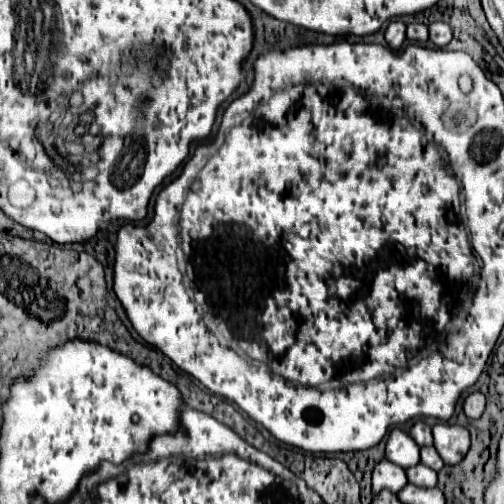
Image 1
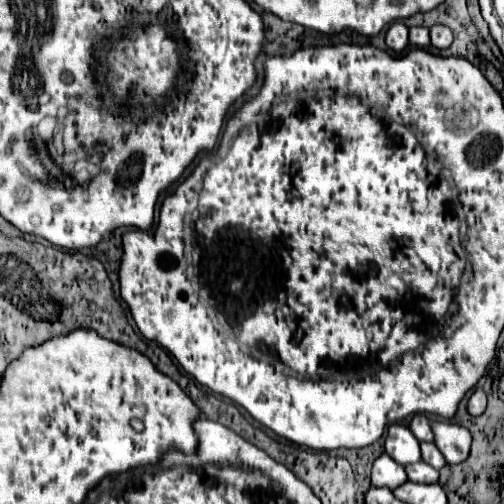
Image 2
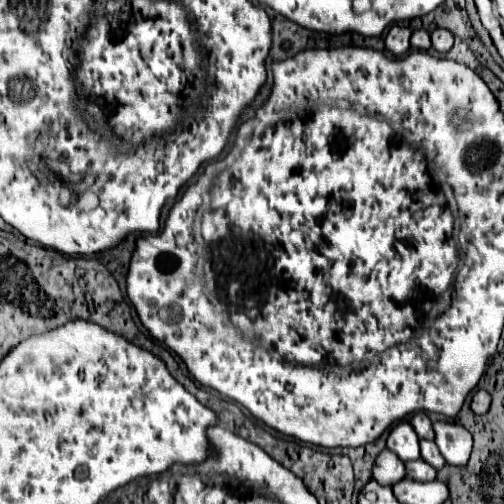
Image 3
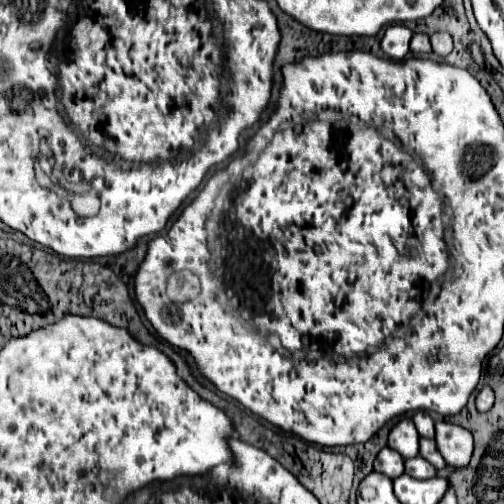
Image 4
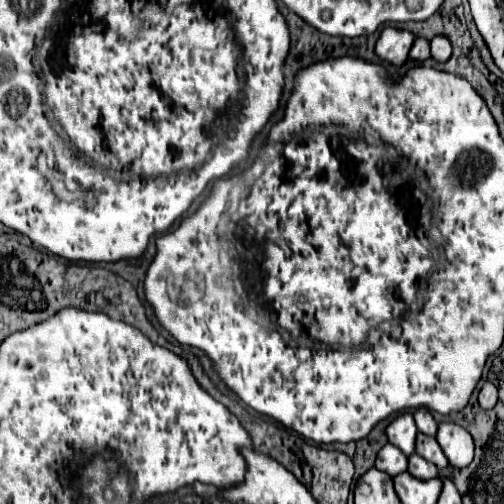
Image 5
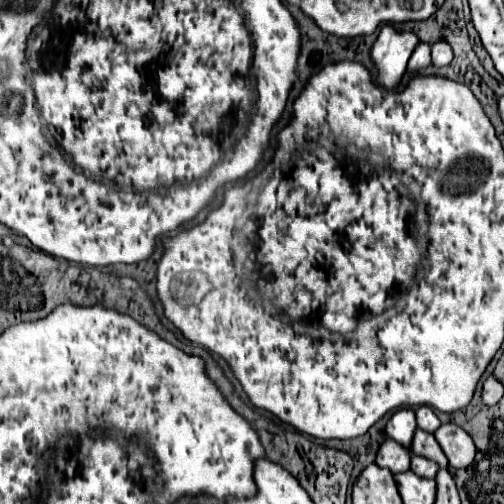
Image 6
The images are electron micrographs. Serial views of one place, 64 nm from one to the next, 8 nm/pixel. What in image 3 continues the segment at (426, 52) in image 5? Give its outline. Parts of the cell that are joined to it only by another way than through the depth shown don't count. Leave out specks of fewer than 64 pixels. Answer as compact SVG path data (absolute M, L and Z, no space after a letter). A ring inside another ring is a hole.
M414 30L410 46L412 50L430 50L430 34L426 30Z

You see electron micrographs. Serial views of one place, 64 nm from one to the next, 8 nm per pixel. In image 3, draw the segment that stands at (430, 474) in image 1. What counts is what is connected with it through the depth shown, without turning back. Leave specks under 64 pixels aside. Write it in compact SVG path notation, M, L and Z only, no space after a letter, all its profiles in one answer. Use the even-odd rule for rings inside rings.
M418 458L412 462L406 462L406 476L412 480L418 480L418 482L428 482L428 480L436 478L436 470L428 462Z

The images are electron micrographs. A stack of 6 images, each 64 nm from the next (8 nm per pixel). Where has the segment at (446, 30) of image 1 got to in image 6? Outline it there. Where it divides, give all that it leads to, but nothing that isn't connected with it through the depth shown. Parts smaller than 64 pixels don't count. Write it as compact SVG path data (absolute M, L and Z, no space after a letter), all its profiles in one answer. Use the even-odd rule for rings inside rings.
M436 42L432 46L432 64L436 68L448 66L452 62L452 48L446 42Z

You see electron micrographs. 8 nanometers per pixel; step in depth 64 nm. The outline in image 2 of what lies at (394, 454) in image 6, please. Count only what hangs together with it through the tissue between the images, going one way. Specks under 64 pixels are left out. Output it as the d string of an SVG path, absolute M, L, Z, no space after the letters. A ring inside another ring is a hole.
M386 452L374 462L372 468L372 484L374 486L386 486L390 490L394 490L396 486L406 482L406 472L404 466L398 464L396 460L392 460Z

